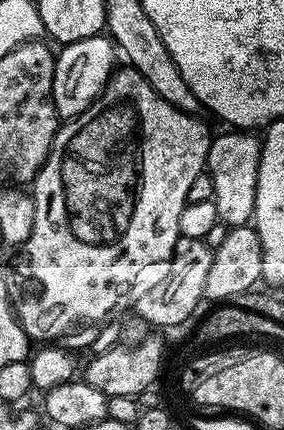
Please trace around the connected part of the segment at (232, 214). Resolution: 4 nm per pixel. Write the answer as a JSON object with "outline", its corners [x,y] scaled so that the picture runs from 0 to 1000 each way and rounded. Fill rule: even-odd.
{"outline":[[[799,305],[813,309],[785,309],[768,319],[768,314],[746,316],[743,340],[732,347],[732,365],[725,391],[743,398],[743,430],[757,437],[757,451],[750,451],[750,465],[761,477],[761,491],[768,495],[768,512],[775,516],[796,519],[803,526],[824,528],[831,523],[873,521],[894,507],[898,500],[898,456],[905,453],[905,398],[912,395],[912,351],[919,344],[915,321],[901,316],[894,307],[884,305]]]}

